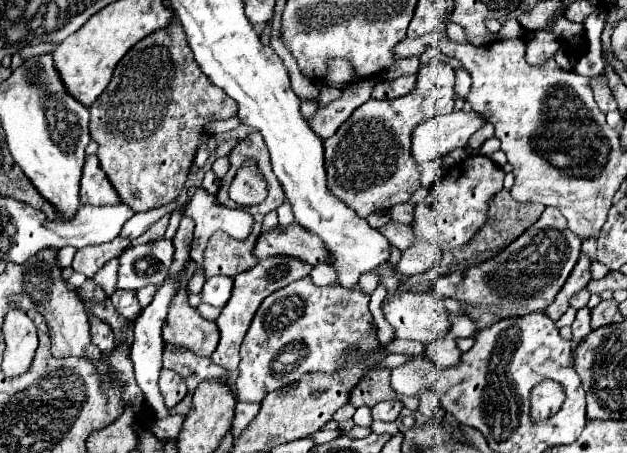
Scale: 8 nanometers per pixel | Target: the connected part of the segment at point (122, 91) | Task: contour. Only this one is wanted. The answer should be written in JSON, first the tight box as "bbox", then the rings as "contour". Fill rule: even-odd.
{"bbox":[89,18,235,212],"contour":[[[173,18],[173,22],[165,30],[153,32],[125,54],[125,58],[117,64],[109,86],[103,90],[97,102],[91,104],[89,110],[89,130],[91,138],[99,144],[97,158],[103,172],[113,182],[123,204],[131,206],[135,212],[145,212],[149,208],[165,206],[181,194],[199,146],[207,138],[211,138],[207,124],[233,118],[235,102],[231,102],[231,98],[223,94],[223,90],[211,86],[209,78],[199,70],[199,64],[191,54],[183,28],[179,26],[177,18]]]}

